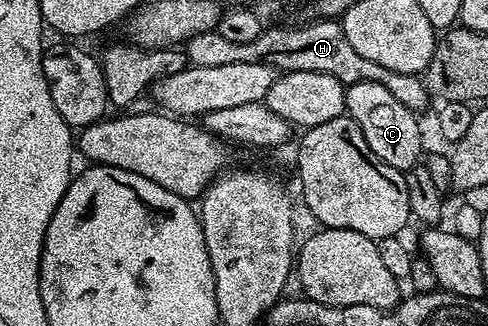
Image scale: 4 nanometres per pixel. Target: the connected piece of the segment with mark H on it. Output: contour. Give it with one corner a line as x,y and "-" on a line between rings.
317,20
307,26
274,26
264,28
256,40
248,40
248,44
236,44
225,36
220,36
217,29
204,32
200,36
192,36
184,43
186,61
192,66
217,68
223,64
268,64
275,71
285,72
324,72
328,76
336,76
342,85
347,87
361,82
384,84
404,108
422,112
431,105
432,99
426,91
426,83
419,75
392,72
392,68
383,68
380,64
360,56
352,44
348,44
348,36
344,36
342,23
338,20

